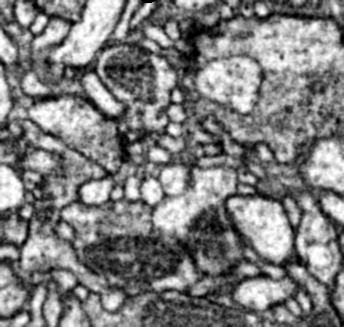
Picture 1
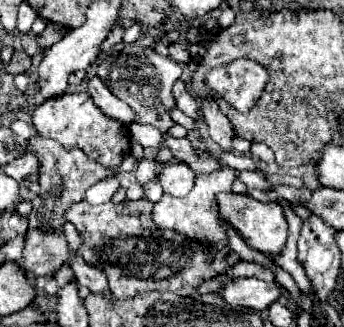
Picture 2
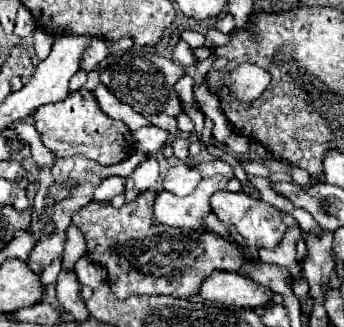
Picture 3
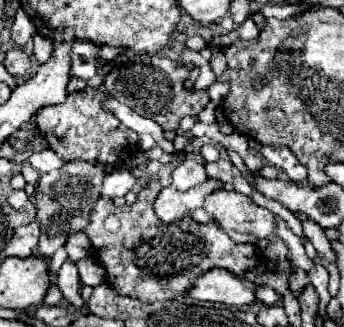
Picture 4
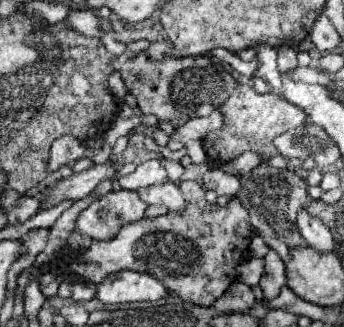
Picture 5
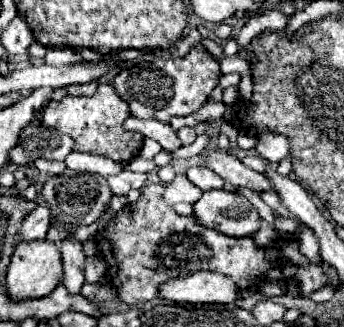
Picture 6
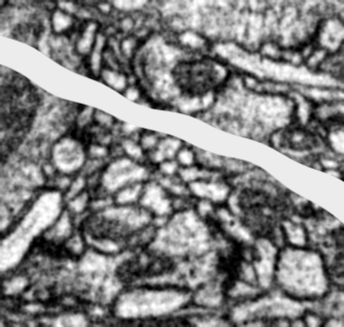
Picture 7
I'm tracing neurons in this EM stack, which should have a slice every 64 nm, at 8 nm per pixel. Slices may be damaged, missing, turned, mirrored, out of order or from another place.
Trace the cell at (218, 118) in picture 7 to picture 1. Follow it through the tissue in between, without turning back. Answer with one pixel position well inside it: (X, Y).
(73, 118)

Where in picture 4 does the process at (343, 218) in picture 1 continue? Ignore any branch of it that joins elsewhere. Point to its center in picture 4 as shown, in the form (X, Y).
(328, 206)

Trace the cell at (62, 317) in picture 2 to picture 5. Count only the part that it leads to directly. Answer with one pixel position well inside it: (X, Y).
(273, 278)

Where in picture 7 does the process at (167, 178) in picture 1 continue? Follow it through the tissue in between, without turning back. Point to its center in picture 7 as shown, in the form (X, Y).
(131, 194)

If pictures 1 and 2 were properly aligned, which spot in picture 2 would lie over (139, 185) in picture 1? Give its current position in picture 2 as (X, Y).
(139, 185)

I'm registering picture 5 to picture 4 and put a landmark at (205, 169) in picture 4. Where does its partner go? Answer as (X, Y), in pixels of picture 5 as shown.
(138, 169)

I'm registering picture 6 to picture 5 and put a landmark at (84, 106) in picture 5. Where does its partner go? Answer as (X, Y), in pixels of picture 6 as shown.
(259, 106)

